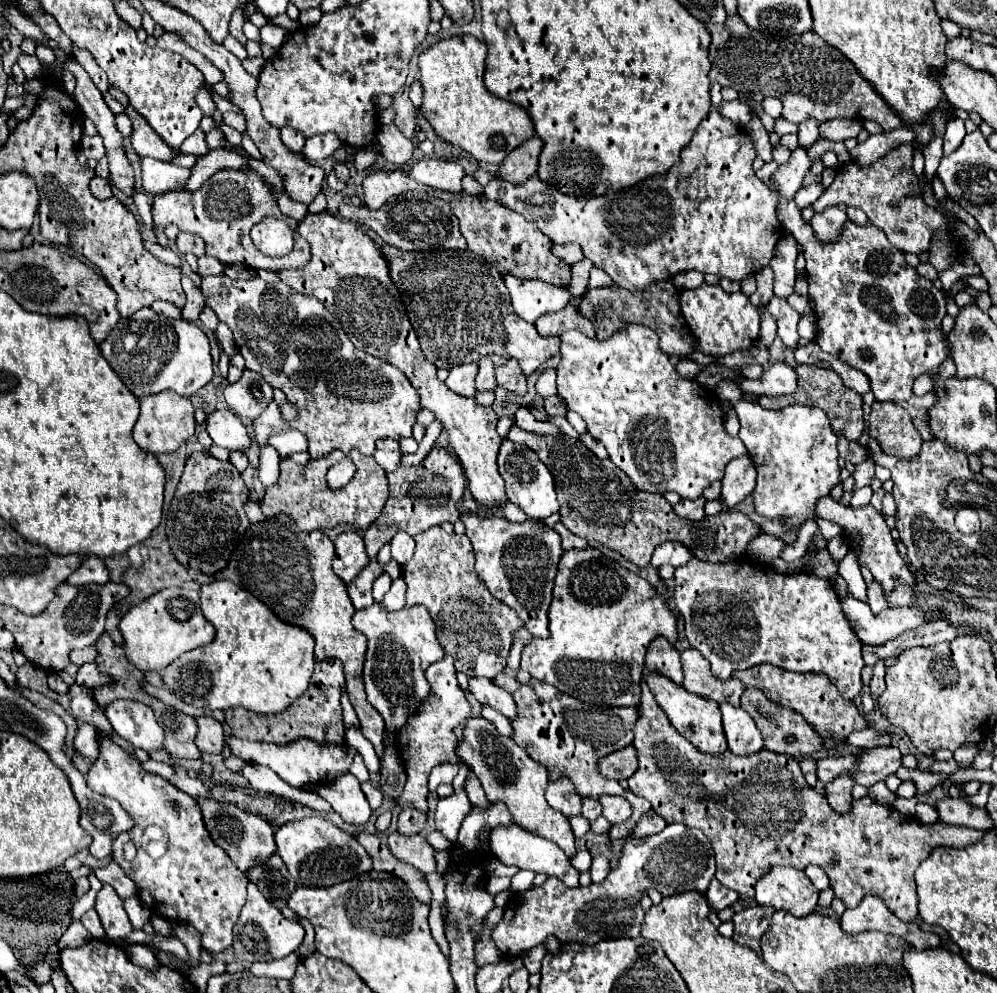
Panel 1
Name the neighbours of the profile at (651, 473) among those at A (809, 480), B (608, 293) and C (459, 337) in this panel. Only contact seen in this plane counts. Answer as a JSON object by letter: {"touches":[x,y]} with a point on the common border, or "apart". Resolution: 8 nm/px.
{"A":{"touches":[743,444]},"B":{"touches":[640,325]},"C":{"touches":[560,343]}}

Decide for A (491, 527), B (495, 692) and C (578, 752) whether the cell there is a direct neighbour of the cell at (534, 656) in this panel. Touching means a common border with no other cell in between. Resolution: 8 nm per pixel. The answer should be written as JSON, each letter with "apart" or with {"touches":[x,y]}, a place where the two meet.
{"A":{"touches":[551,601]},"B":"apart","C":{"touches":[577,697]}}

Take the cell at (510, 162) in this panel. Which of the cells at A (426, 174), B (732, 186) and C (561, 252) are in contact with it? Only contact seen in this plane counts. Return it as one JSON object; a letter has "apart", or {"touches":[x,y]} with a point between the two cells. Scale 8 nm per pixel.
{"A":"apart","B":{"touches":[515,183]},"C":"apart"}

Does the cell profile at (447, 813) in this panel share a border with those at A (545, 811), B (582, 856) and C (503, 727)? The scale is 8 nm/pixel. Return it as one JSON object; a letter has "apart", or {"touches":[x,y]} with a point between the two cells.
{"A":{"touches":[466,763]},"B":"apart","C":"apart"}

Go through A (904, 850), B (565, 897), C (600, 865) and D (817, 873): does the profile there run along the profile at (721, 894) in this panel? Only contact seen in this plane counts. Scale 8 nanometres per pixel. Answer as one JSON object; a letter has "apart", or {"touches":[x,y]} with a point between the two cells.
{"A":{"touches":[727,887]},"B":{"touches":[709,884]},"C":"apart","D":"apart"}

